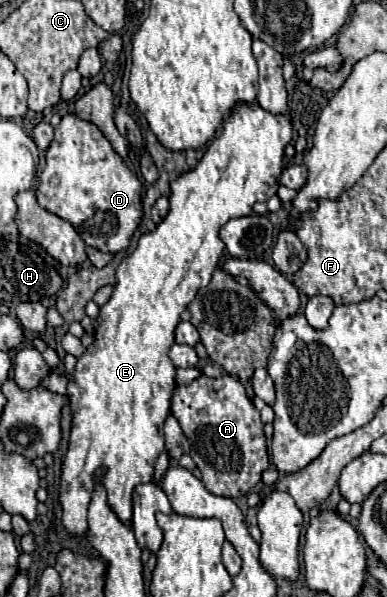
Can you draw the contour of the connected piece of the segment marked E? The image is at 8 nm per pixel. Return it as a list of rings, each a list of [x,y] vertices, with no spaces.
[[[240,103],[236,105],[236,109],[232,111],[232,115],[228,117],[228,121],[224,123],[222,127],[222,133],[208,145],[204,157],[198,161],[198,165],[184,173],[180,179],[176,179],[172,183],[172,195],[170,195],[170,213],[166,215],[166,219],[156,227],[156,231],[152,233],[146,233],[140,237],[138,245],[136,245],[136,251],[124,259],[116,271],[116,285],[114,285],[114,293],[110,297],[110,301],[106,305],[100,307],[100,315],[98,315],[98,329],[94,333],[94,343],[90,347],[86,347],[86,355],[82,353],[82,357],[78,359],[76,367],[74,367],[74,375],[72,375],[72,381],[68,383],[68,399],[70,399],[70,411],[72,411],[72,429],[70,429],[70,441],[68,441],[68,451],[66,451],[66,457],[64,457],[64,463],[62,463],[62,473],[60,473],[60,505],[62,505],[62,523],[64,523],[64,529],[74,535],[74,537],[82,537],[86,535],[88,531],[88,505],[90,505],[90,499],[92,499],[92,489],[96,485],[96,471],[98,469],[106,469],[106,473],[100,477],[106,493],[108,493],[108,503],[110,503],[110,509],[118,515],[118,519],[126,525],[130,525],[130,519],[132,519],[132,491],[136,485],[140,483],[150,483],[152,481],[152,473],[154,473],[154,463],[158,459],[158,455],[164,451],[164,437],[162,437],[162,425],[164,425],[164,419],[168,417],[168,411],[170,411],[170,399],[174,395],[174,389],[176,389],[176,367],[172,365],[170,357],[168,357],[168,351],[170,347],[174,345],[174,329],[180,321],[180,313],[188,307],[188,303],[194,299],[196,291],[200,287],[204,287],[214,269],[218,267],[218,261],[224,253],[224,243],[222,239],[218,237],[218,231],[222,225],[226,225],[230,219],[234,217],[246,217],[252,213],[252,205],[256,201],[262,201],[266,203],[270,197],[276,195],[278,187],[280,187],[280,175],[282,175],[282,159],[284,159],[284,147],[291,142],[293,136],[293,126],[290,125],[288,117],[286,115],[272,115],[268,111],[264,111],[262,107],[258,105],[248,105],[248,103]]]

